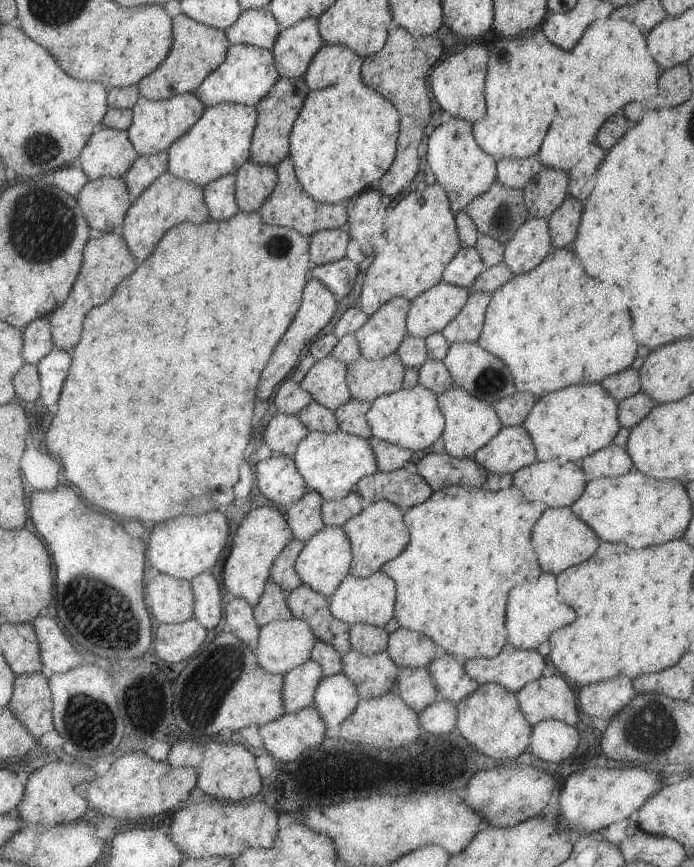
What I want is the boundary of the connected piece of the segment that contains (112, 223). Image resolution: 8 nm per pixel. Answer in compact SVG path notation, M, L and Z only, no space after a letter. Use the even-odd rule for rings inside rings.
M124 177L90 179L77 197L95 234L124 226L133 204Z

